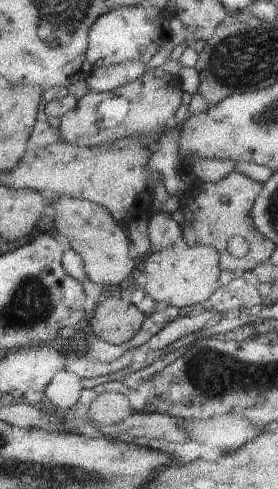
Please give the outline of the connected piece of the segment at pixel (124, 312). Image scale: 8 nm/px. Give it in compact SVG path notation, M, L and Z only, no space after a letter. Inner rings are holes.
M108 294L90 315L89 325L97 338L120 346L132 340L145 322L146 317L138 309Z

